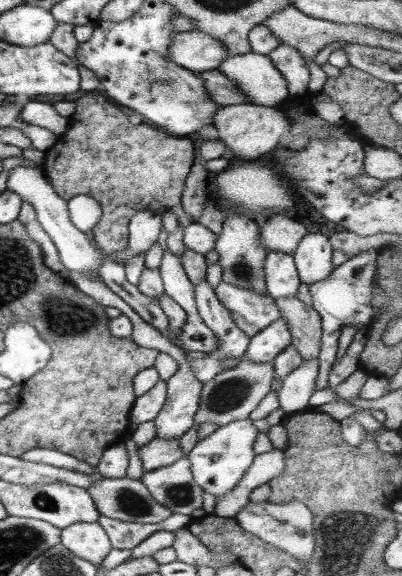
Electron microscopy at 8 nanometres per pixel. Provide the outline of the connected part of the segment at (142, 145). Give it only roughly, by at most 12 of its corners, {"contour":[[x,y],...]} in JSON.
{"contour":[[100,91],[44,152],[59,197],[101,204],[93,239],[127,250],[132,217],[181,205],[187,137],[132,124]]}

